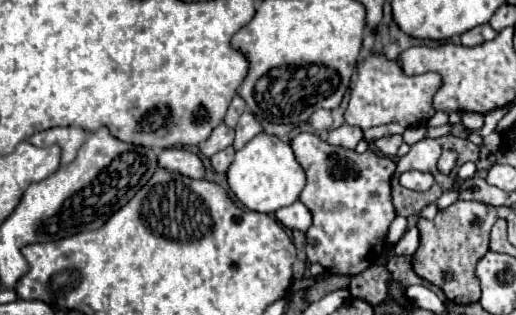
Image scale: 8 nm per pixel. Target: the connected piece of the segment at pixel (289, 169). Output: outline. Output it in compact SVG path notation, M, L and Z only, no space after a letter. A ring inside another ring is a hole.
M260 133L254 139L250 139L236 153L226 177L228 177L228 185L230 185L232 193L238 197L238 201L244 207L248 207L250 211L260 211L260 213L274 213L280 207L292 205L306 185L304 169L294 159L290 145L280 141L274 135L266 135L266 133Z

